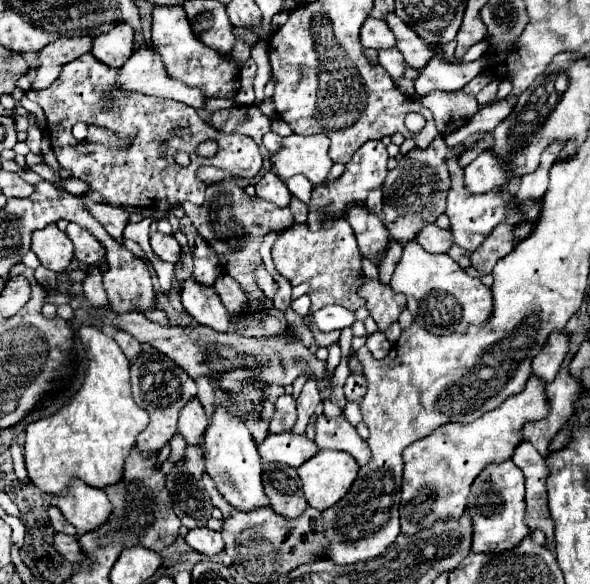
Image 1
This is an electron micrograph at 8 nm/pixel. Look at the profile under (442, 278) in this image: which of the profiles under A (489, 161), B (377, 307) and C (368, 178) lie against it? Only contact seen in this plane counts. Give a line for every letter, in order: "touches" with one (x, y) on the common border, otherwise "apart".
A: apart
B: touches (401, 293)
C: apart

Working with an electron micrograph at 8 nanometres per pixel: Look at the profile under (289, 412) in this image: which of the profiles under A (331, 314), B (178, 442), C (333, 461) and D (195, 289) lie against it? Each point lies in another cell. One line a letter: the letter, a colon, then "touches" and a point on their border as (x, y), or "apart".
A: apart
B: apart
C: apart
D: apart

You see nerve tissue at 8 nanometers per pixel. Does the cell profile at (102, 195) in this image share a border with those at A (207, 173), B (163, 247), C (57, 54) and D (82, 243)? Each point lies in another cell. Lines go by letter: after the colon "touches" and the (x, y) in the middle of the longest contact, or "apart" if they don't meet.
A: touches (208, 166)
B: apart
C: touches (59, 72)
D: apart

